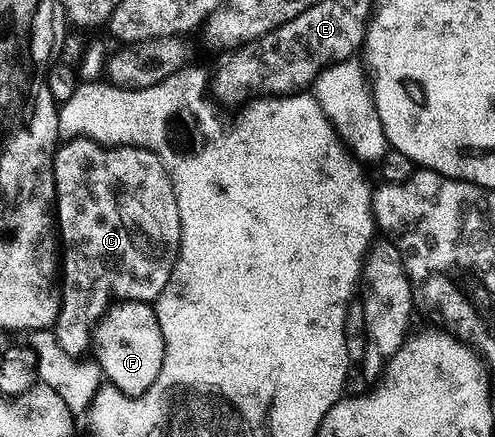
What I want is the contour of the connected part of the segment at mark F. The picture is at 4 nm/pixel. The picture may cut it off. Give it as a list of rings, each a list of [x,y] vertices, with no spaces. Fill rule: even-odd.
[[[139,301],[114,302],[93,332],[92,346],[97,347],[95,362],[101,367],[102,376],[124,395],[142,395],[155,385],[159,369],[163,369],[165,346],[159,317],[150,304]]]

